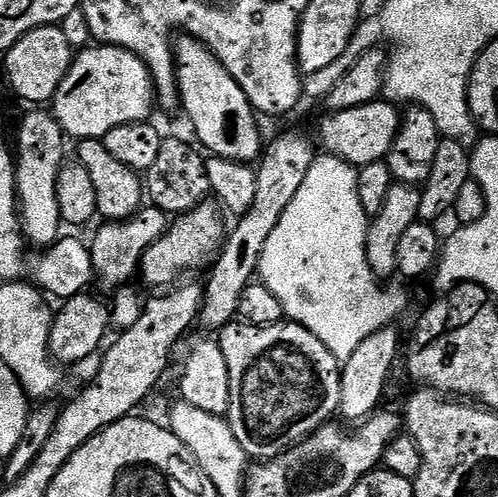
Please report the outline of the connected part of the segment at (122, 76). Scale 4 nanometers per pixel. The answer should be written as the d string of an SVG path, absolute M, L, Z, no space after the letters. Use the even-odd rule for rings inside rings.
M93 47L75 55L74 62L70 65L64 82L60 82L52 101L52 115L57 118L63 133L67 137L75 136L75 141L78 142L99 139L106 136L108 130L116 130L116 126L149 121L150 111L155 111L156 108L154 81L141 58L123 48Z

